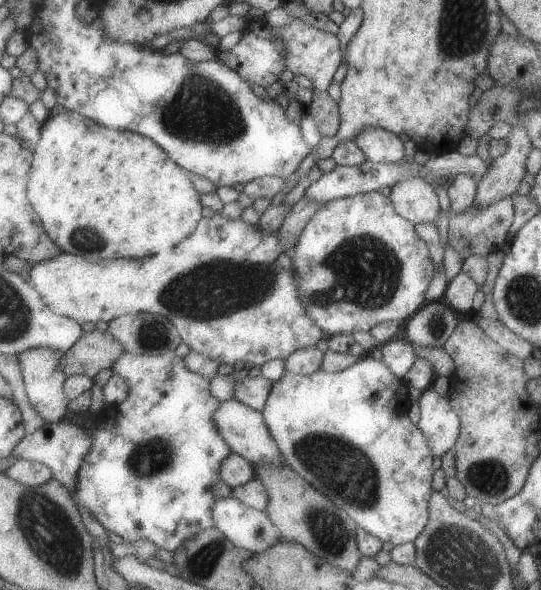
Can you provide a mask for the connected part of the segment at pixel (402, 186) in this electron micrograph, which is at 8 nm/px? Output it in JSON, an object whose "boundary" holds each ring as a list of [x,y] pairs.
{"boundary":[[[409,176],[391,186],[389,197],[394,211],[414,225],[421,222],[437,224],[439,202],[433,188],[417,176]]]}

